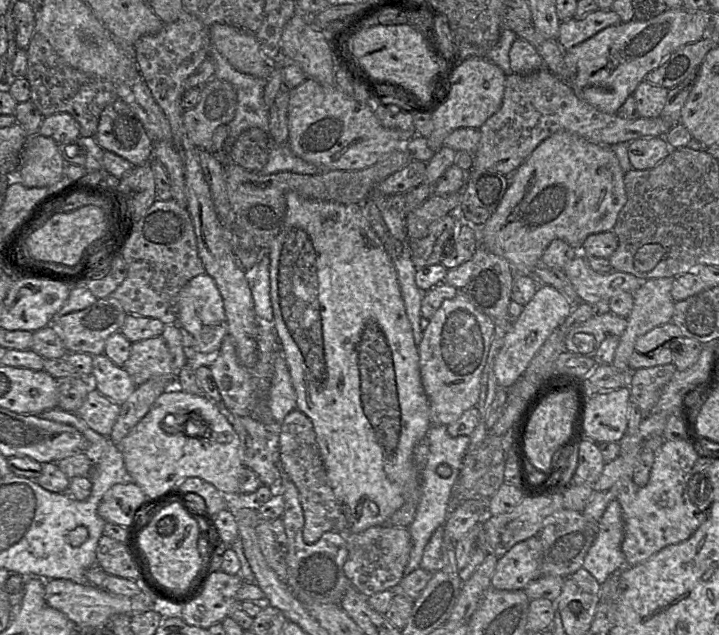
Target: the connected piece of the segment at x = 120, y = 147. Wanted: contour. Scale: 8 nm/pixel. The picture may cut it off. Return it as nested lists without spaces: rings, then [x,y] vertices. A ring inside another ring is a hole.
[[[120,98],[102,111],[94,138],[104,151],[113,152],[134,166],[149,164],[153,157],[153,141],[135,112]]]

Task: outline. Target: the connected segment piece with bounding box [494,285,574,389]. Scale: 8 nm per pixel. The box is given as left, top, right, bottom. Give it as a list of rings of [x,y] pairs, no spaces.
[[[538,285],[535,295],[523,307],[519,318],[508,325],[503,345],[494,364],[498,388],[508,389],[518,380],[548,337],[564,322],[573,308],[574,304],[554,287]]]

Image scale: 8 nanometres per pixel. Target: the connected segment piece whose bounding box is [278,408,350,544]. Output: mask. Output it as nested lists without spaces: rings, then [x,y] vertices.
[[[297,408],[289,412],[279,426],[278,451],[281,470],[295,484],[299,492],[305,519],[304,541],[313,544],[325,532],[350,534],[347,533],[345,515],[330,486],[311,420]]]

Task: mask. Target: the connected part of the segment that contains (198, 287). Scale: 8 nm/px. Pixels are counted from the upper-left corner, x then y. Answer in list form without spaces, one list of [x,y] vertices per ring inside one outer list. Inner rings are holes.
[[[208,274],[192,278],[178,293],[177,324],[193,336],[199,356],[219,350],[223,338],[228,334],[228,324],[223,299],[215,281]]]

